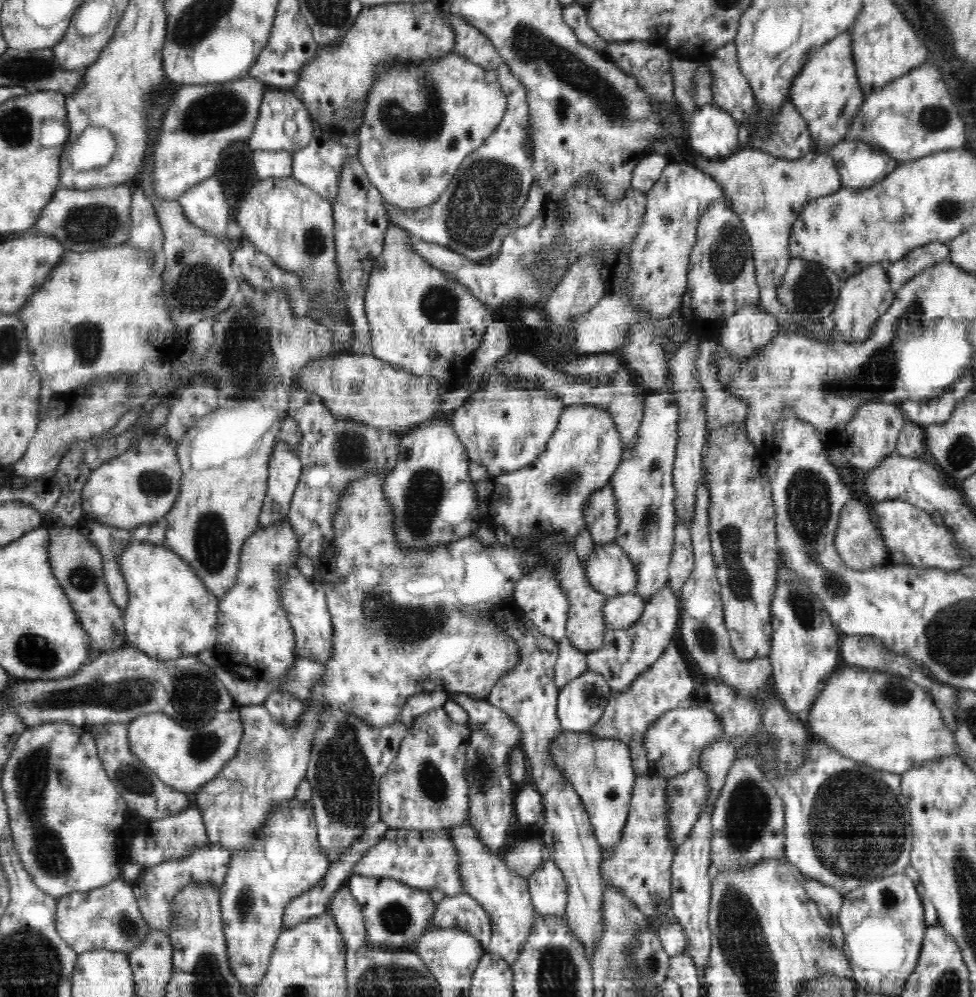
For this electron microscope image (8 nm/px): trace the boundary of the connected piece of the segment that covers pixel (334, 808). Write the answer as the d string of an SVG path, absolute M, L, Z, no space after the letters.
M420 692L408 698L396 722L386 726L368 726L361 718L346 714L339 708L324 708L318 712L320 726L314 734L307 767L308 782L312 785L311 805L314 811L318 844L330 860L359 841L369 826L380 820L379 784L390 768L402 738L418 714L441 708L450 698L446 692Z

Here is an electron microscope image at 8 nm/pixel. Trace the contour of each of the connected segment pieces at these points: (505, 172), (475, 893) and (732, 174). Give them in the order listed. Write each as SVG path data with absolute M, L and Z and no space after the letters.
M500 63L495 71L501 90L507 99L506 112L496 130L463 160L450 184L438 197L438 200L428 206L423 206L421 209L403 211L394 205L384 203L384 206L387 206L387 217L391 226L399 226L407 230L412 237L444 246L465 256L472 262L490 261L502 250L502 239L511 225L510 222L514 223L515 218L518 218L520 209L524 206L529 190L535 181L534 169L532 168L532 148L529 148L529 130L527 130L530 127L530 107L528 106L526 87L520 84L520 79L512 74L506 63Z
M469 822L454 826L446 832L452 839L452 845L458 855L458 874L463 881L465 893L472 896L478 905L484 906L484 911L490 915L494 930L491 932L486 952L498 955L512 968L530 936L535 920L529 883L510 870L499 855L493 855L482 844Z
M744 147L724 159L706 159L697 155L692 164L712 175L714 181L718 181L724 196L727 196L728 202L743 222L753 250L759 306L764 312L775 316L783 330L793 330L822 342L830 342L834 335L828 322L819 323L791 315L778 301L777 292L778 284L782 282L782 276L786 274L790 264L790 232L802 208L809 200L825 197L843 186L837 167L833 165L833 158L823 152L811 150L805 157L786 160L762 150Z

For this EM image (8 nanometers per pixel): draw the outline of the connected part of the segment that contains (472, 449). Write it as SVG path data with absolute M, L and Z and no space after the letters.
M504 373L484 374L477 378L482 381L482 384L468 397L468 402L464 406L454 411L451 421L469 460L484 466L493 478L530 466L540 454L546 451L546 446L566 406L558 399L556 393L538 387L526 389L520 385L514 385L508 381Z

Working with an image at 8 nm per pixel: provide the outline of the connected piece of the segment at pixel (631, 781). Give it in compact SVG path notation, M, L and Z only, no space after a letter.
M562 731L551 742L549 753L553 765L561 769L581 798L597 842L602 847L602 856L607 857L621 841L637 778L629 746L617 740L593 737L589 731Z

